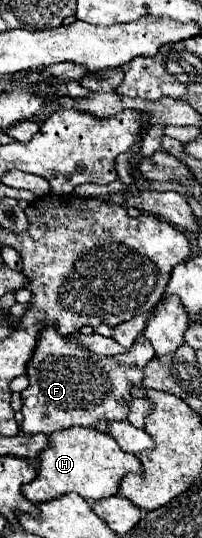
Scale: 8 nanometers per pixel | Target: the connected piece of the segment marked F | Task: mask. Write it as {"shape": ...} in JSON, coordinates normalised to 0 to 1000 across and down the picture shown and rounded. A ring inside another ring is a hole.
{"shape":[[[228,606],[129,688],[149,717],[119,729],[149,729],[149,762],[109,762],[119,781],[99,799],[119,807],[257,807],[376,788],[465,792],[475,781],[624,781],[653,747],[644,721],[693,717],[703,688],[752,662],[762,647],[723,636],[713,621],[673,628],[624,658],[535,665],[436,654],[366,639],[347,625],[297,625],[257,606]]]}

